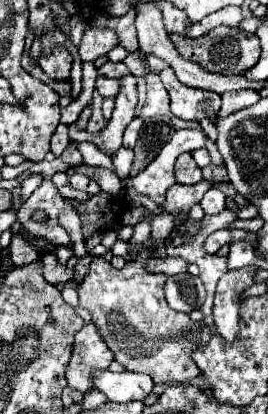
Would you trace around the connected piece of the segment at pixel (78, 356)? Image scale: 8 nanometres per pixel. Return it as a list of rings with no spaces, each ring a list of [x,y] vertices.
[[[95,323],[83,325],[83,329],[75,335],[71,345],[71,359],[67,365],[67,383],[69,387],[87,393],[93,383],[89,379],[93,369],[107,369],[113,361],[113,353],[99,337]]]

